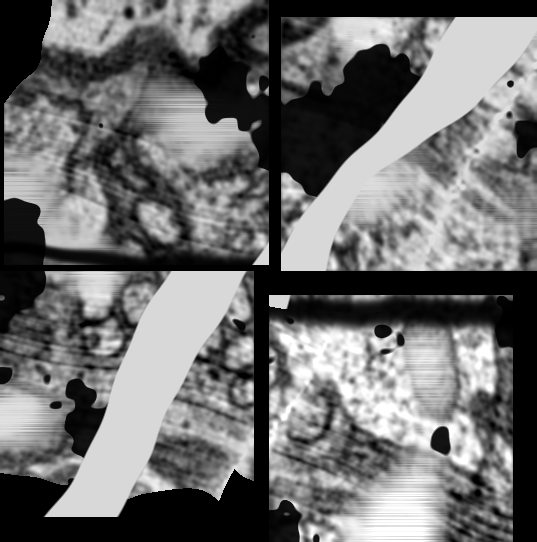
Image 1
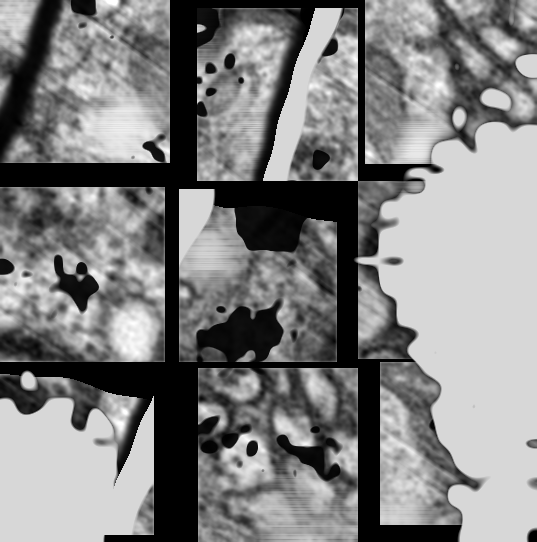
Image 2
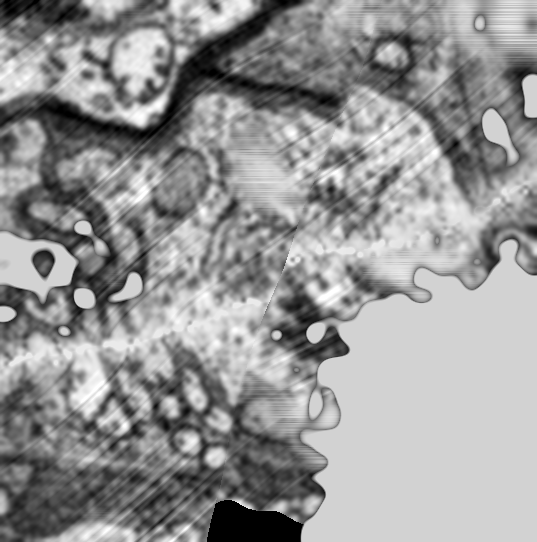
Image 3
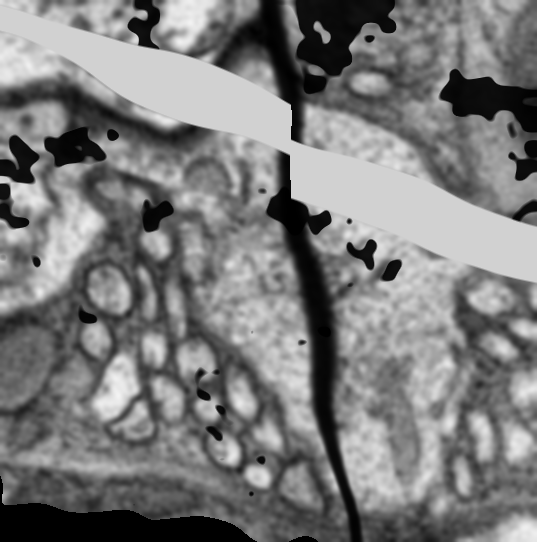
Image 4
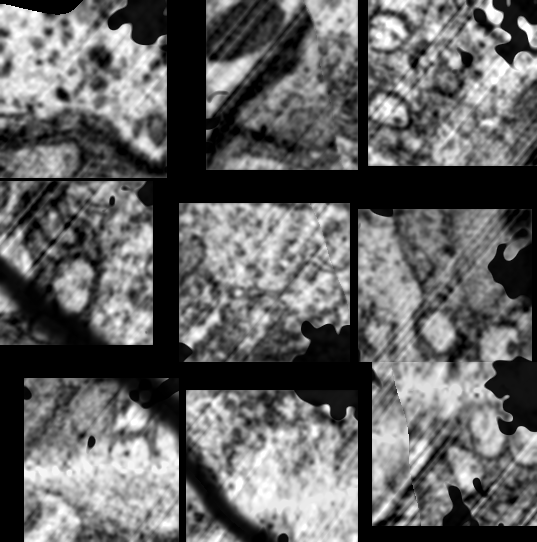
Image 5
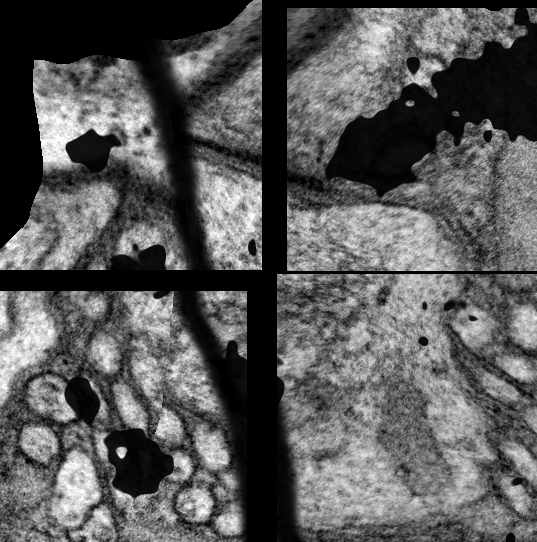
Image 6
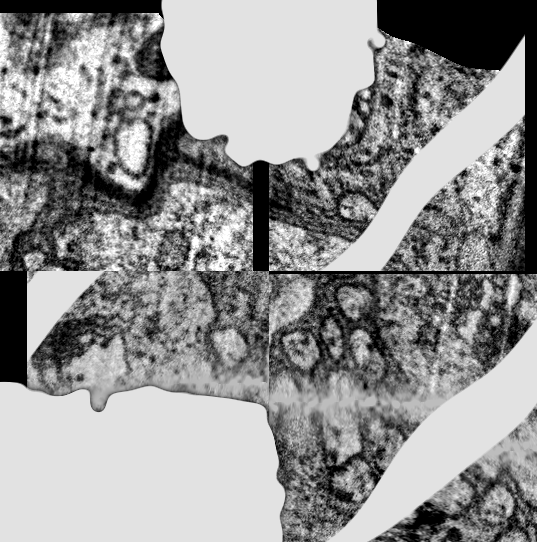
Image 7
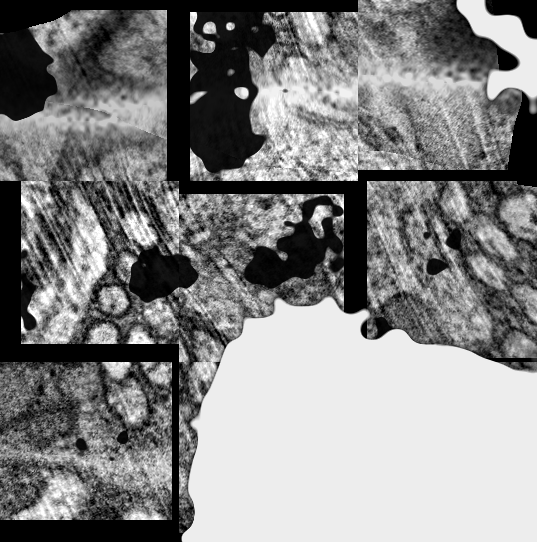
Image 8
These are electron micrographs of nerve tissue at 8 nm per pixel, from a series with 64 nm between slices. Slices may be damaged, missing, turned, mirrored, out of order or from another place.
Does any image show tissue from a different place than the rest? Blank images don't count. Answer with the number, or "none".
none

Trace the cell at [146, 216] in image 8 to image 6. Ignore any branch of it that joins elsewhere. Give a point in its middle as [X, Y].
[104, 352]

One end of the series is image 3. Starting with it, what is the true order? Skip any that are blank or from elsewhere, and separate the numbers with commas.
3, 4, 6, 2, 7, 5, 1, 8

